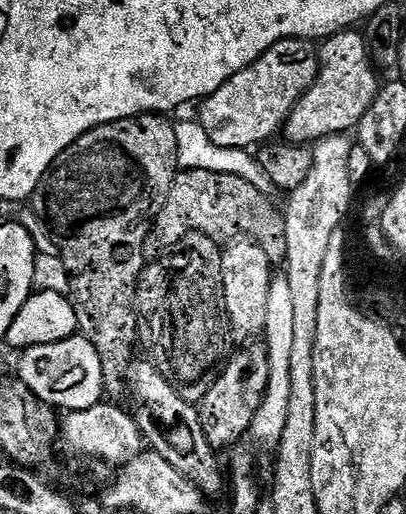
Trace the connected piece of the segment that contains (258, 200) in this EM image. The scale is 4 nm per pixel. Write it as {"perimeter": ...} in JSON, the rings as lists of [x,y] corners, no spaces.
{"perimeter":[[[188,169],[179,171],[172,182],[172,190],[168,190],[168,198],[164,206],[154,217],[154,225],[150,228],[151,235],[164,234],[181,238],[187,232],[199,232],[205,236],[213,236],[222,242],[229,242],[239,234],[245,234],[249,239],[255,240],[268,254],[271,265],[278,266],[286,258],[286,217],[273,204],[274,201],[269,195],[261,193],[250,182],[236,174],[213,173],[211,170]]]}

